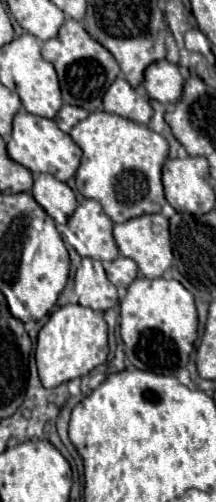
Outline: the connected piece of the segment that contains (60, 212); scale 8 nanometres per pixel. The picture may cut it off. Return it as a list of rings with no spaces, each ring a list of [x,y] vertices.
[[[48,173],[36,175],[32,195],[56,223],[66,223],[78,205],[74,191]]]

